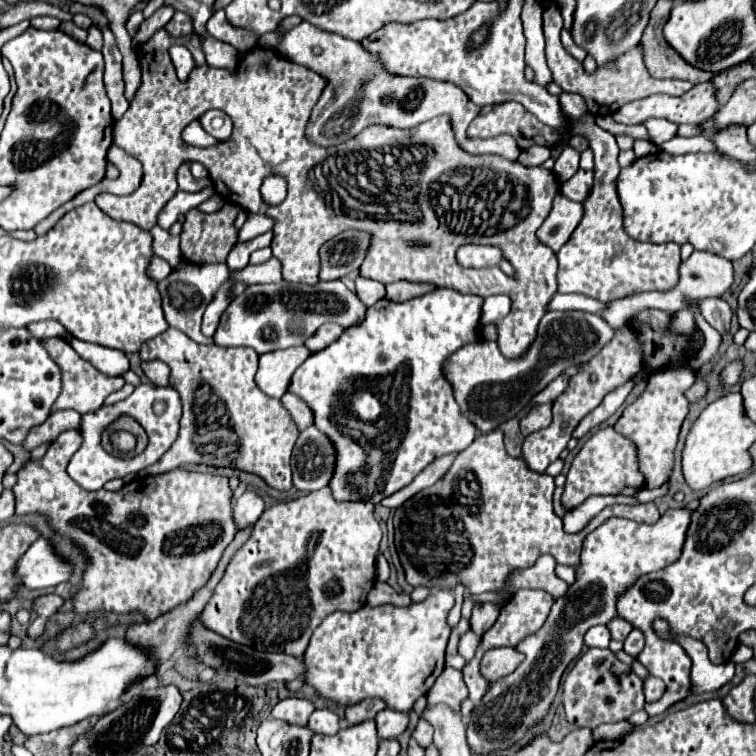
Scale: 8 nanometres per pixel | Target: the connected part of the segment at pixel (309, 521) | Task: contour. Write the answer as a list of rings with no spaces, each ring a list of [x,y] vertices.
[[[325,487],[325,489],[319,489],[319,491],[313,491],[305,497],[297,497],[297,499],[291,499],[291,501],[285,501],[285,503],[277,503],[269,509],[263,511],[263,515],[259,517],[259,521],[255,523],[253,531],[251,531],[251,537],[243,543],[243,547],[237,549],[237,553],[233,555],[233,559],[229,561],[219,585],[215,587],[215,593],[211,595],[209,603],[205,605],[203,609],[203,623],[207,629],[213,629],[215,633],[223,635],[223,637],[229,637],[231,641],[235,643],[241,643],[241,645],[247,645],[247,647],[253,647],[257,651],[269,651],[269,653],[287,653],[287,655],[293,655],[293,657],[303,657],[307,645],[309,645],[309,639],[315,631],[315,627],[333,611],[357,611],[361,609],[365,603],[367,603],[367,593],[369,589],[373,587],[375,583],[375,557],[377,557],[377,551],[379,551],[379,541],[381,541],[381,529],[379,529],[379,523],[373,515],[373,503],[369,501],[357,501],[357,503],[339,503],[333,499],[331,495],[331,489]]]

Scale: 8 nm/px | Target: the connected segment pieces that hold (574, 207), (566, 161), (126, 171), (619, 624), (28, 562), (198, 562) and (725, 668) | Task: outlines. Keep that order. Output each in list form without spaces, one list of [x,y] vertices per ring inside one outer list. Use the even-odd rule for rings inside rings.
[[[557,195],[549,217],[537,231],[539,241],[557,253],[568,241],[573,229],[579,225],[581,217],[583,217],[581,203],[575,203],[565,195]]]
[[[571,145],[563,147],[563,151],[561,151],[561,155],[559,155],[559,159],[555,161],[555,167],[553,167],[557,179],[567,181],[577,169],[579,169],[579,151],[573,149]]]
[[[114,144],[108,149],[107,159],[117,167],[120,173],[118,178],[104,178],[101,183],[97,183],[97,185],[82,191],[72,200],[65,203],[63,207],[59,207],[57,211],[53,211],[47,219],[43,219],[43,221],[37,225],[37,235],[45,235],[63,215],[85,203],[94,201],[99,193],[108,192],[123,196],[131,194],[139,187],[143,177],[143,169],[141,163],[137,159]]]
[[[615,617],[613,621],[609,621],[609,631],[611,631],[611,637],[615,639],[615,641],[625,641],[625,637],[629,635],[629,631],[633,629],[625,619],[621,619],[621,617]]]
[[[37,539],[17,561],[15,575],[29,589],[45,589],[67,581],[71,575],[71,565],[53,553],[47,539]]]
[[[65,431],[61,435],[67,437],[61,441],[57,437],[41,461],[29,461],[27,467],[17,473],[13,493],[17,501],[17,515],[29,515],[29,511],[45,515],[55,533],[71,539],[83,551],[87,569],[83,571],[81,587],[71,597],[73,611],[77,615],[93,611],[129,615],[137,611],[145,617],[145,621],[153,621],[161,613],[169,613],[169,609],[189,601],[209,581],[225,547],[235,537],[229,479],[213,473],[173,469],[173,473],[133,479],[119,491],[85,491],[67,475],[67,463],[81,447],[81,441],[75,435],[81,433]]]
[[[683,637],[681,643],[685,645],[685,651],[689,653],[689,657],[693,659],[693,695],[717,691],[733,679],[733,675],[735,675],[733,661],[713,665],[707,659],[707,649],[703,643],[699,643],[695,639],[687,639],[687,637]]]

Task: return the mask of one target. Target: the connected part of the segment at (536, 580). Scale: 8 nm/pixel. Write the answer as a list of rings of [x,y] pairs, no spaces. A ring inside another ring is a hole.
[[[543,555],[537,559],[535,565],[521,569],[521,573],[513,573],[513,577],[509,577],[509,585],[505,585],[505,593],[483,593],[483,595],[471,595],[473,601],[481,601],[481,603],[493,603],[497,607],[505,605],[505,601],[509,601],[509,597],[513,597],[515,591],[519,589],[543,589],[547,593],[551,593],[553,597],[561,597],[567,593],[569,585],[557,577],[555,573],[555,559],[551,555]]]

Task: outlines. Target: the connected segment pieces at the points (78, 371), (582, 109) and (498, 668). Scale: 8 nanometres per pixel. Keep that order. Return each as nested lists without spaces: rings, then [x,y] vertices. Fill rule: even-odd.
[[[51,337],[51,339],[41,339],[41,345],[45,345],[47,353],[57,361],[59,369],[61,369],[61,393],[57,397],[57,401],[53,403],[53,411],[59,409],[75,409],[81,415],[93,413],[103,405],[103,399],[111,393],[115,393],[117,389],[121,389],[125,385],[123,377],[107,377],[103,373],[99,373],[89,361],[81,359],[75,349],[61,337]]]
[[[563,93],[559,97],[559,101],[561,101],[561,107],[563,107],[563,113],[569,119],[579,119],[587,112],[587,106],[583,97],[577,95],[577,93]]]
[[[515,647],[489,649],[489,653],[485,653],[485,657],[481,661],[481,673],[489,681],[497,681],[497,679],[513,673],[513,669],[517,669],[517,665],[523,659],[525,657],[521,657],[521,653],[517,653]]]

